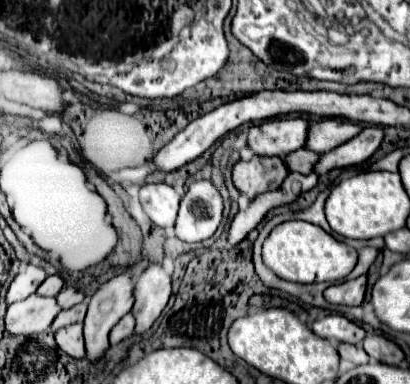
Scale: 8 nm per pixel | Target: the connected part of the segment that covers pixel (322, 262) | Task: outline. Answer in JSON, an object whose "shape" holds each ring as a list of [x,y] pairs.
{"shape":[[[289,220],[275,226],[267,236],[263,244],[263,262],[269,270],[277,272],[277,276],[289,282],[341,282],[355,268],[357,252],[355,248],[327,234],[321,226],[303,220]]]}

